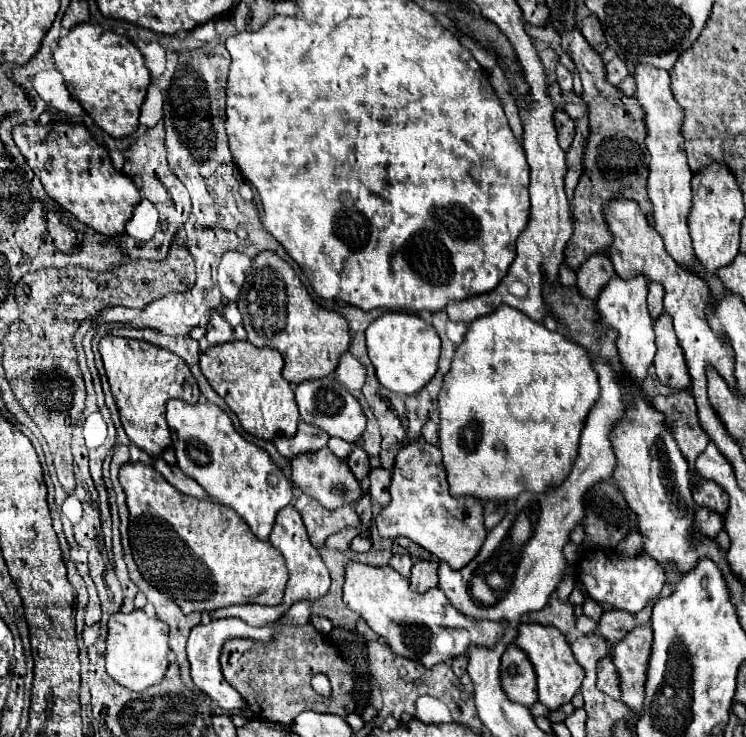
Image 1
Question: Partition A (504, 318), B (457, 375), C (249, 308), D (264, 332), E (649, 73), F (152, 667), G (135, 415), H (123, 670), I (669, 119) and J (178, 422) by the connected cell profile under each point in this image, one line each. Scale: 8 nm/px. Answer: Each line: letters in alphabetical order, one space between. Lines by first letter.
A B
C D
E I
F H
G
J

